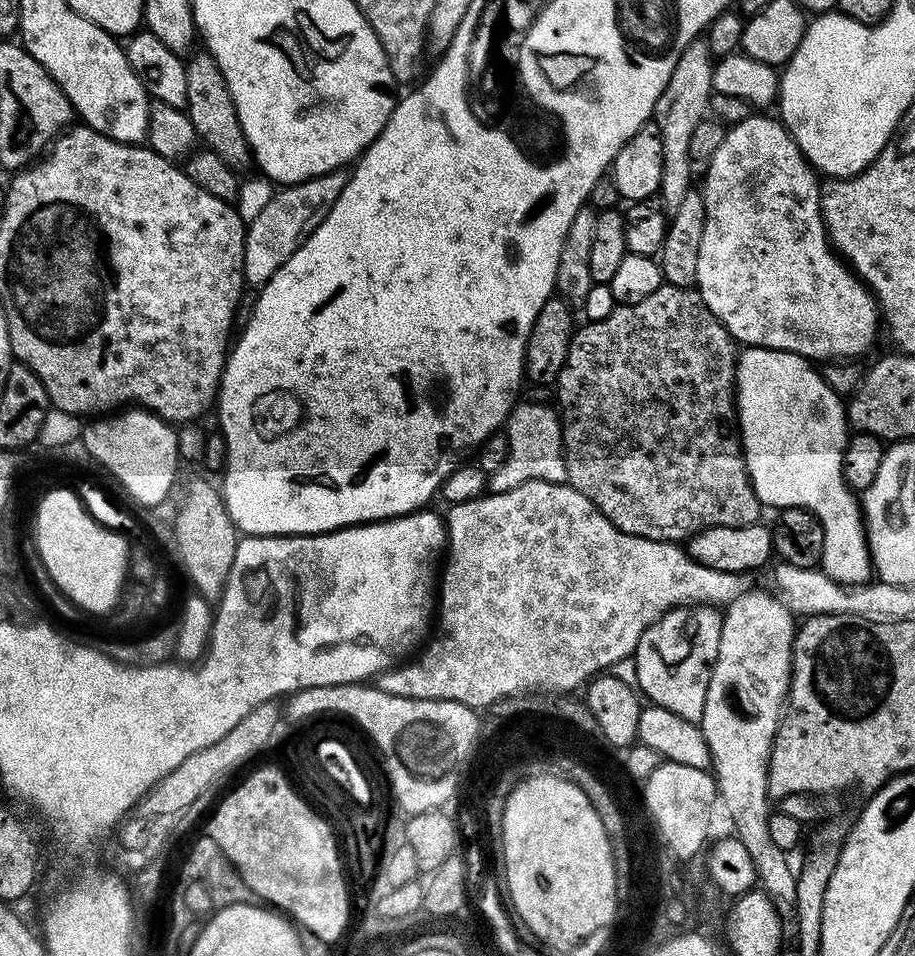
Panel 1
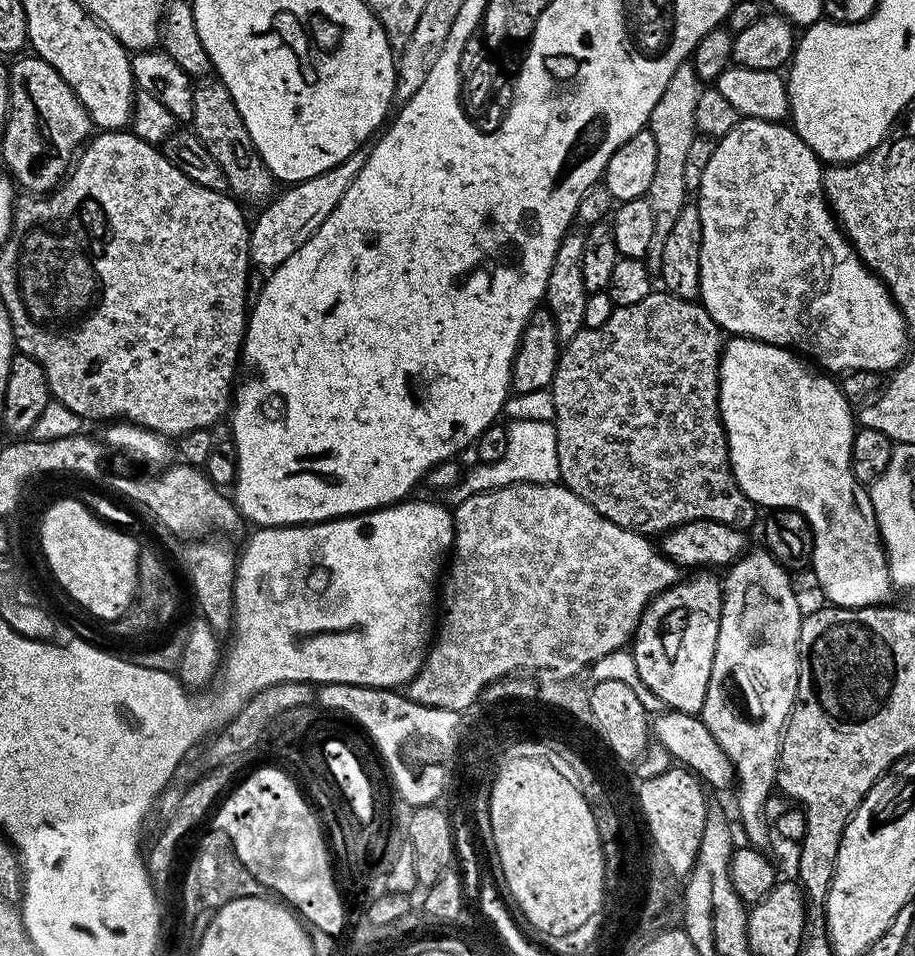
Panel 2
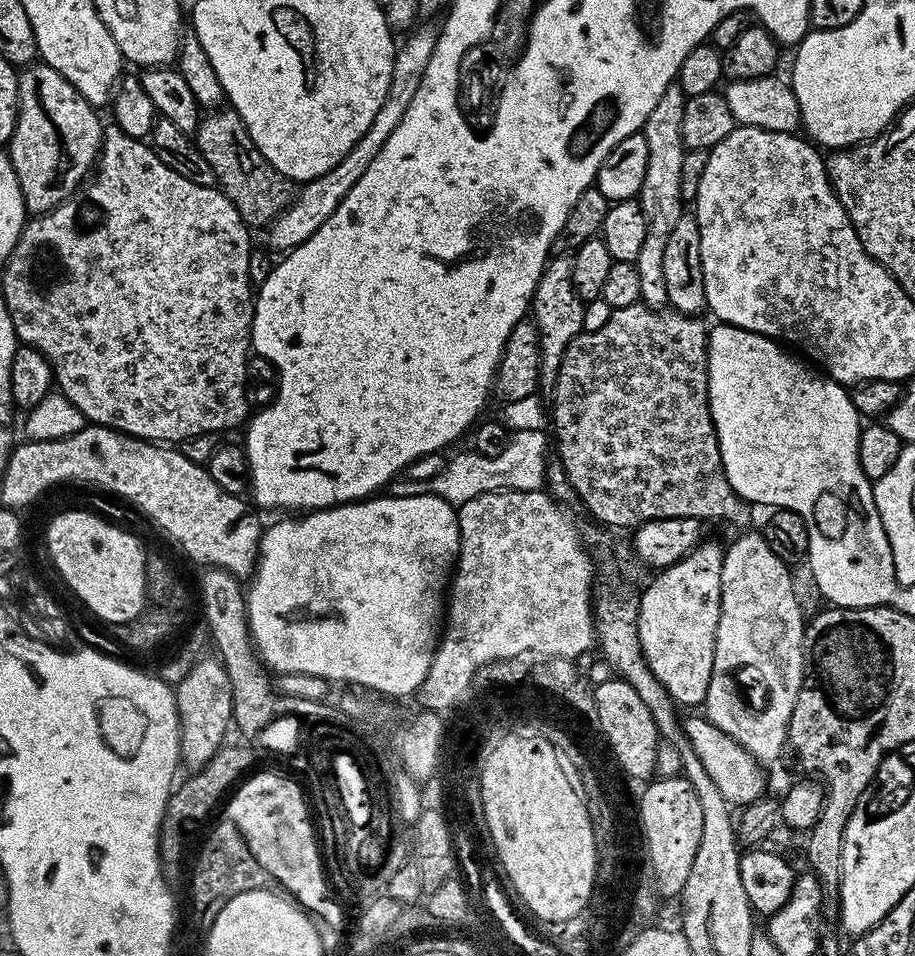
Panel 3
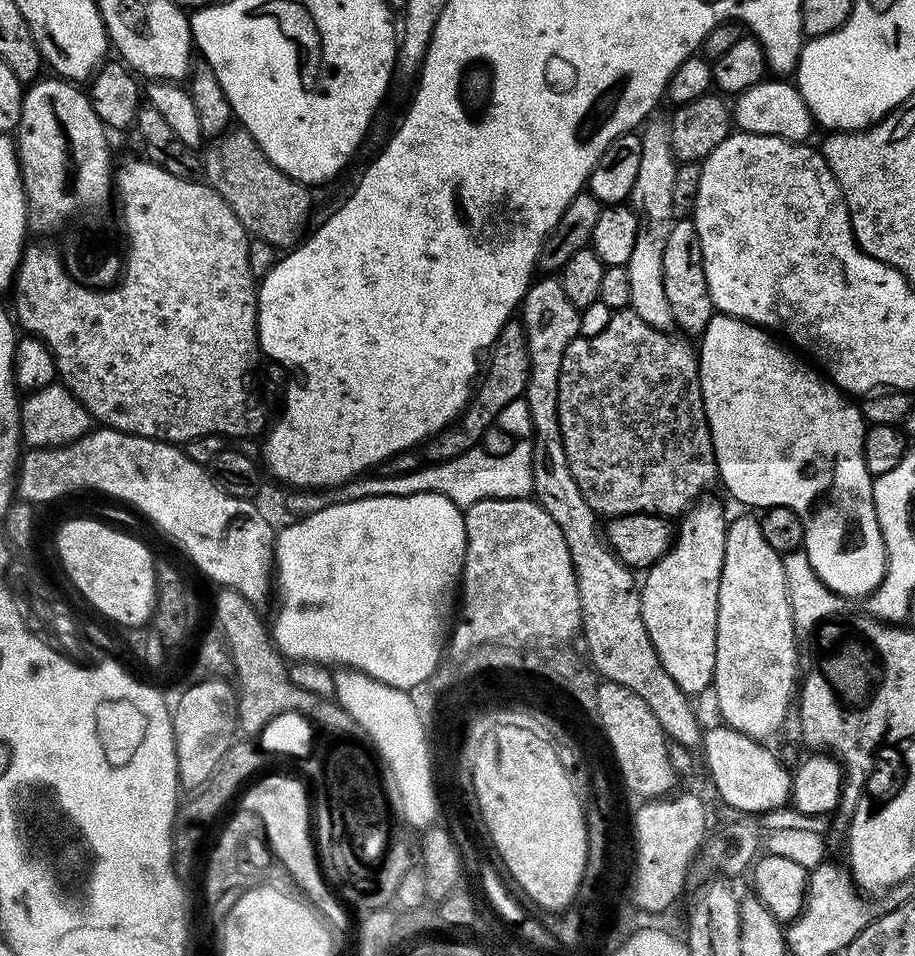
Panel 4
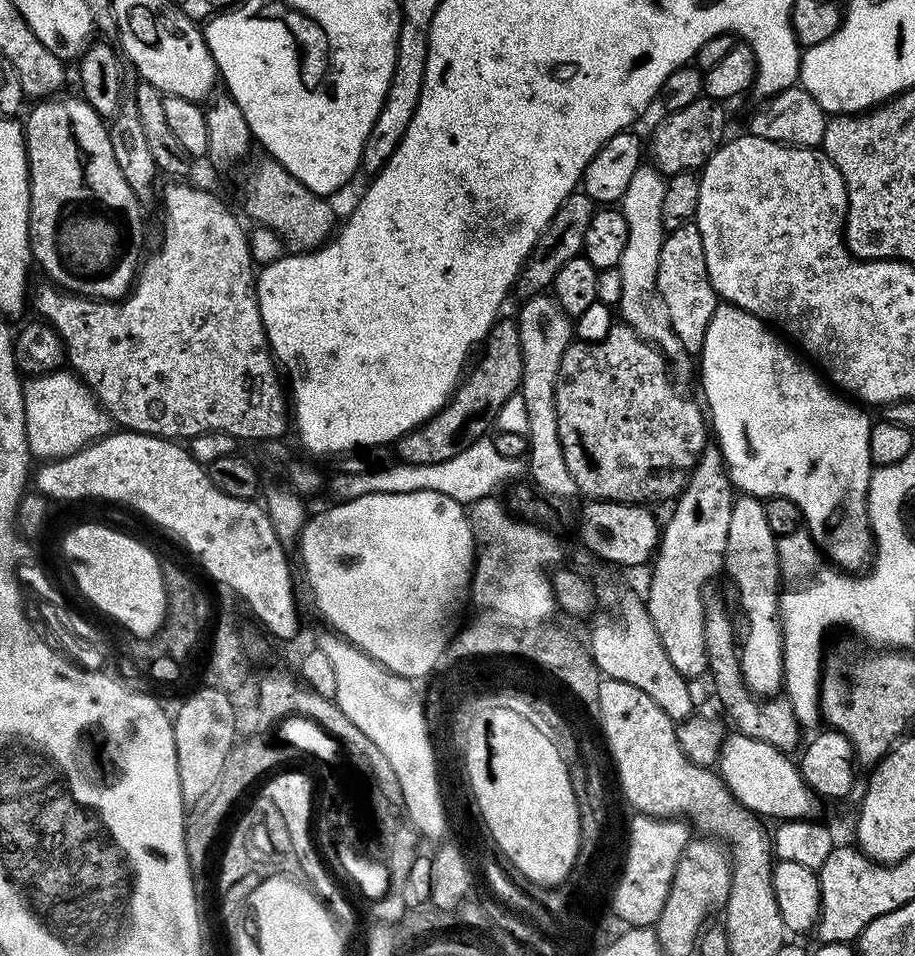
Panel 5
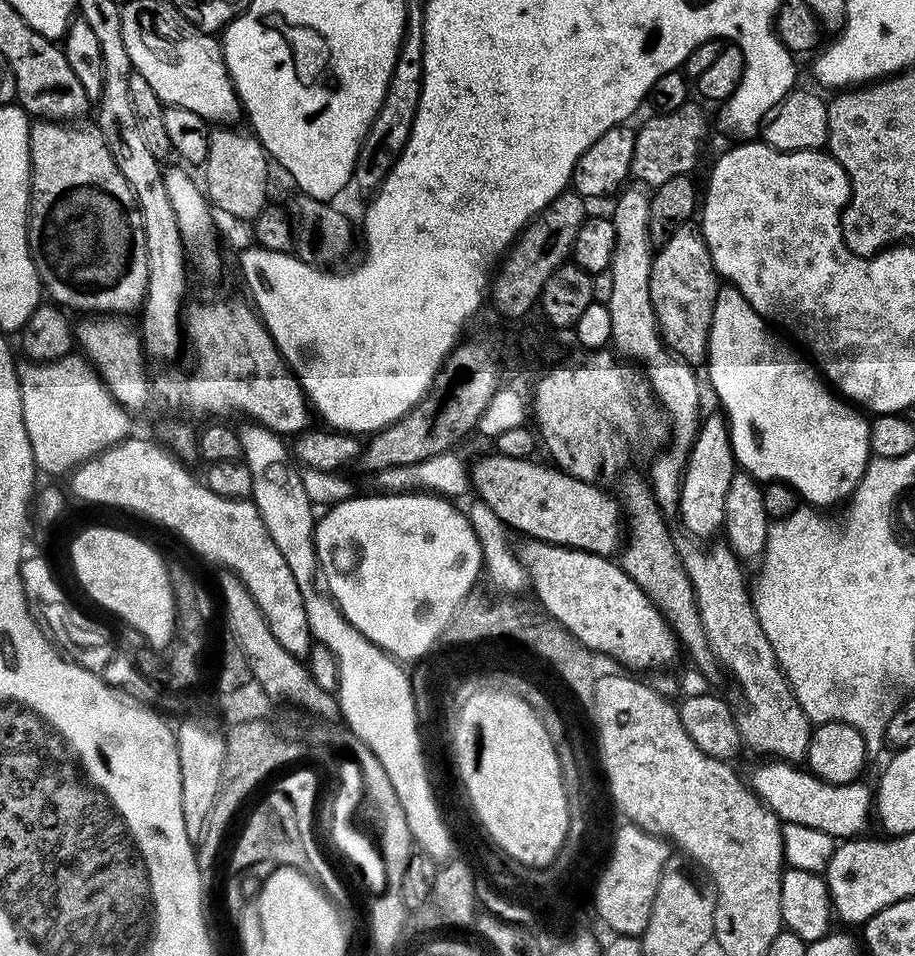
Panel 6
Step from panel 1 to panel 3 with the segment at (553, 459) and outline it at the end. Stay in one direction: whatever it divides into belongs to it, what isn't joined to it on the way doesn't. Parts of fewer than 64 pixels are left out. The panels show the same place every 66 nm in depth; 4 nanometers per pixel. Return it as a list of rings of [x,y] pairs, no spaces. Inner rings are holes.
[[[522,430],[511,435],[506,450],[495,458],[486,458],[475,450],[467,450],[447,461],[437,475],[430,479],[418,480],[415,478],[398,478],[387,487],[387,493],[394,497],[418,497],[436,496],[442,498],[448,504],[459,508],[468,501],[482,494],[512,491],[532,492],[539,491],[545,483],[545,470],[547,468],[550,452],[550,440],[548,444],[547,433],[536,430]]]

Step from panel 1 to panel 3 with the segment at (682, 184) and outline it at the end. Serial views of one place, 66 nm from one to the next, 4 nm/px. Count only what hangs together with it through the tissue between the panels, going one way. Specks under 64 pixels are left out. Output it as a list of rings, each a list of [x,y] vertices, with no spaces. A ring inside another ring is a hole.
[[[673,82],[666,94],[658,98],[658,106],[650,110],[650,118],[646,118],[642,129],[646,138],[646,150],[650,150],[650,159],[646,161],[646,178],[642,181],[642,190],[638,197],[642,214],[646,214],[646,239],[642,242],[642,250],[638,250],[638,258],[634,263],[642,285],[640,299],[653,310],[663,309],[668,304],[666,277],[662,274],[662,257],[670,233],[674,231],[674,225],[686,208],[685,201],[680,198],[682,158],[686,151],[682,134],[685,99],[679,83]]]

